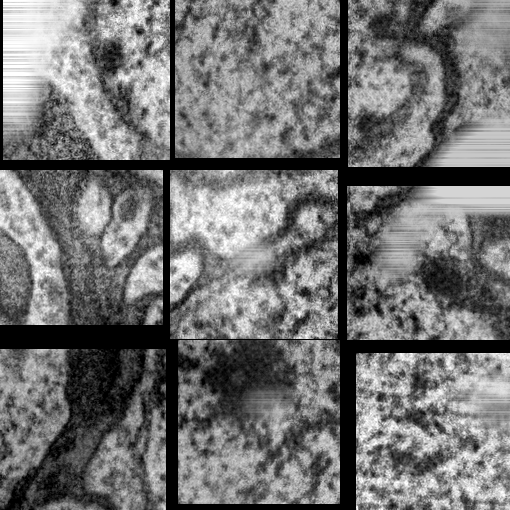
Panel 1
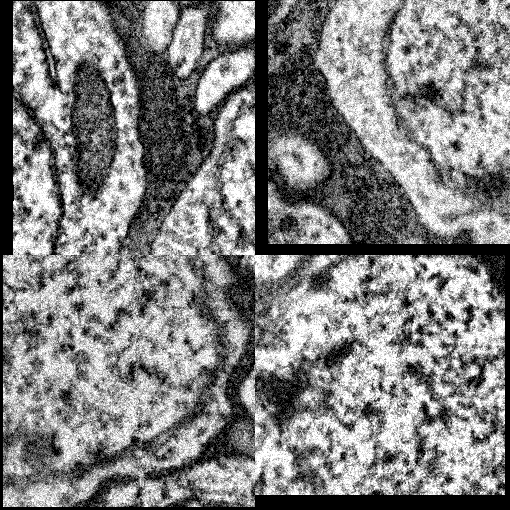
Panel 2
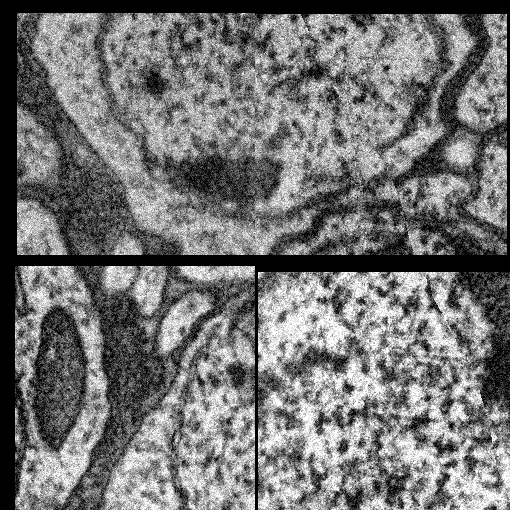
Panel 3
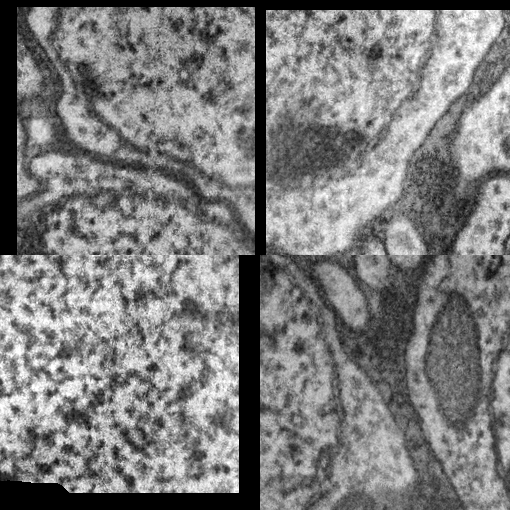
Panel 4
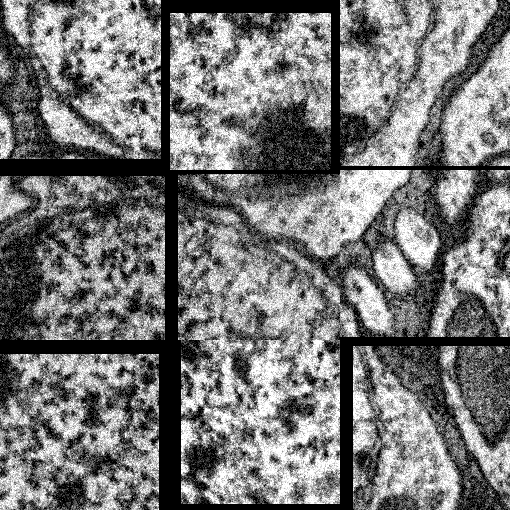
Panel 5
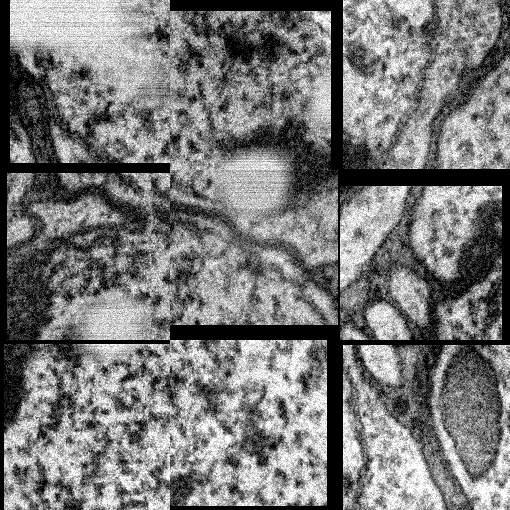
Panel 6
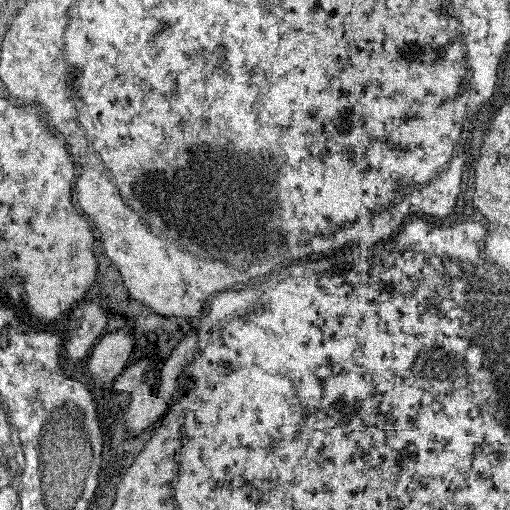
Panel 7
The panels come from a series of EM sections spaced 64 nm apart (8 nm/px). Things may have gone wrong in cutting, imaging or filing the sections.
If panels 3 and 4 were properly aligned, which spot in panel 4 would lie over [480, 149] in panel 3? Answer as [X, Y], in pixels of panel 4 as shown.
[22, 127]

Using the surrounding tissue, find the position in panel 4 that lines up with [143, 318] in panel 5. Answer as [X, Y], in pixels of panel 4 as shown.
[112, 283]

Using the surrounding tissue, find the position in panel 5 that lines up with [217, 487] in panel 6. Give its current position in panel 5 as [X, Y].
[247, 459]

